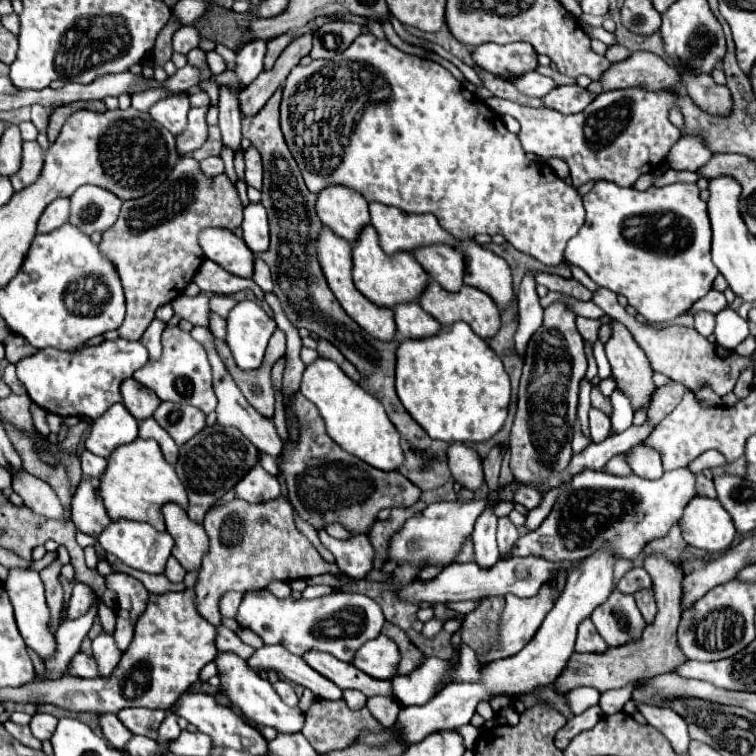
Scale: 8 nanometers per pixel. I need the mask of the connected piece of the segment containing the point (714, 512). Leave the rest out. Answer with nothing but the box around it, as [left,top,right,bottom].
[680,495,736,553]

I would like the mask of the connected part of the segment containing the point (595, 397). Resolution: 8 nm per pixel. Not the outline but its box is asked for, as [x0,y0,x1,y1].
[592,387,612,415]

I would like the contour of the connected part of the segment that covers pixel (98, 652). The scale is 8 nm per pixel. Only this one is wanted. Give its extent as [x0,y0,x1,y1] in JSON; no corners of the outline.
[92,631,122,677]

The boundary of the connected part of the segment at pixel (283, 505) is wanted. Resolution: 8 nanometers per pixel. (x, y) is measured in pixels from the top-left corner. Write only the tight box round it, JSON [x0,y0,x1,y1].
[196,495,338,625]

